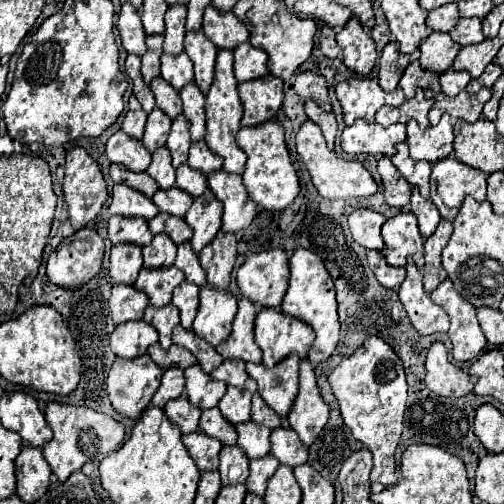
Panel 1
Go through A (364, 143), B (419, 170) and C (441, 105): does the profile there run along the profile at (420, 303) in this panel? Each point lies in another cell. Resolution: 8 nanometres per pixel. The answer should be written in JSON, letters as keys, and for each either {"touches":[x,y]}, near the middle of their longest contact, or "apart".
{"A":"apart","B":"apart","C":"apart"}

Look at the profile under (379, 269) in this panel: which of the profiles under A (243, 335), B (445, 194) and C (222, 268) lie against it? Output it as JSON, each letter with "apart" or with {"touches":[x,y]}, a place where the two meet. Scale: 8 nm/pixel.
{"A":"apart","B":"apart","C":"apart"}

